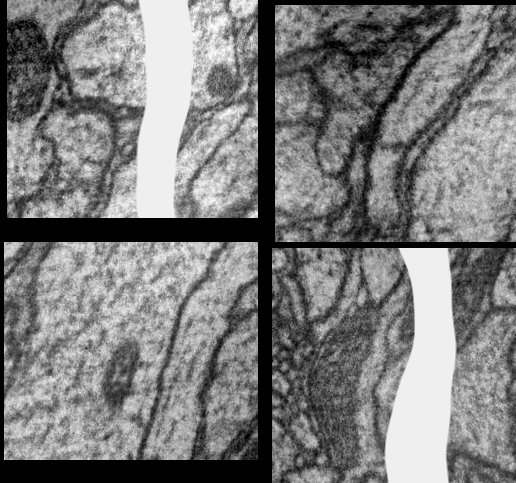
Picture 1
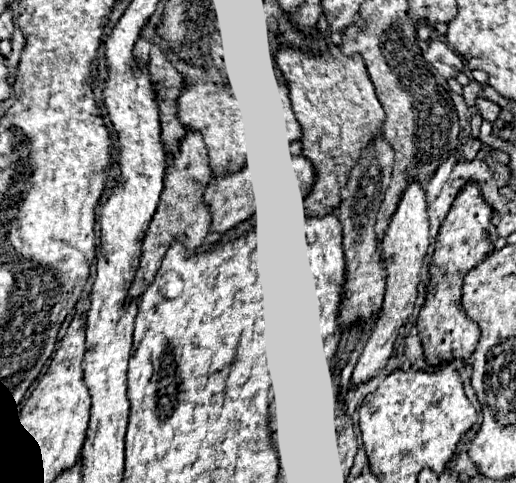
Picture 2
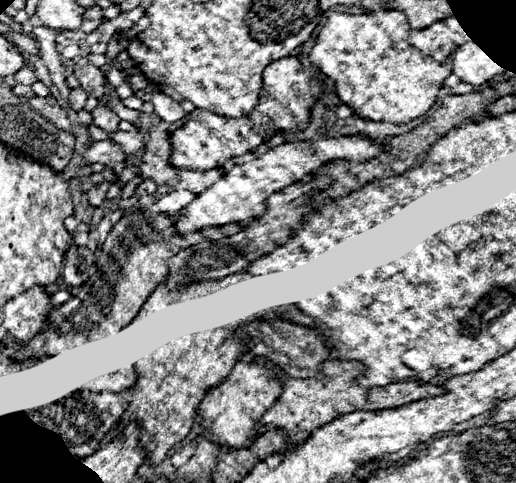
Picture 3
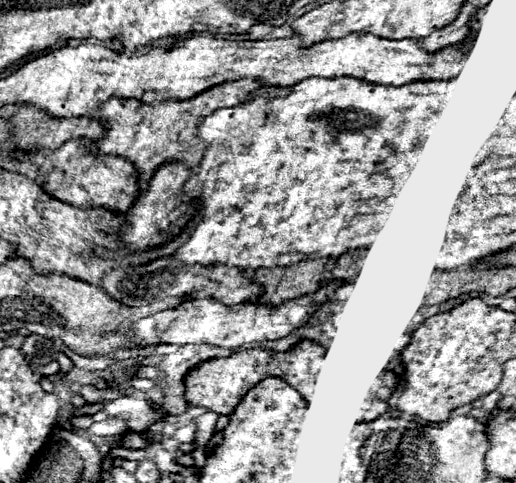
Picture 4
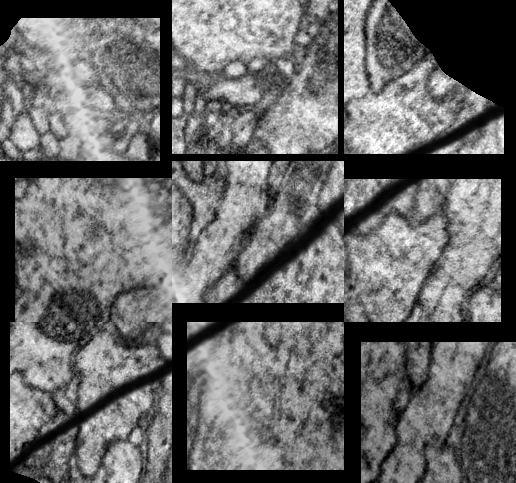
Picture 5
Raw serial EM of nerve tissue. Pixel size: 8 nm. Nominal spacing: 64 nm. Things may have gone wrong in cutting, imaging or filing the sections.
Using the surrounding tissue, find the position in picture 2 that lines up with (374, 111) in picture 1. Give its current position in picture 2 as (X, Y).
(157, 210)

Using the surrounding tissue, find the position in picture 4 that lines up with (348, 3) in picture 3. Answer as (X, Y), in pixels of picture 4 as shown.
(459, 419)

